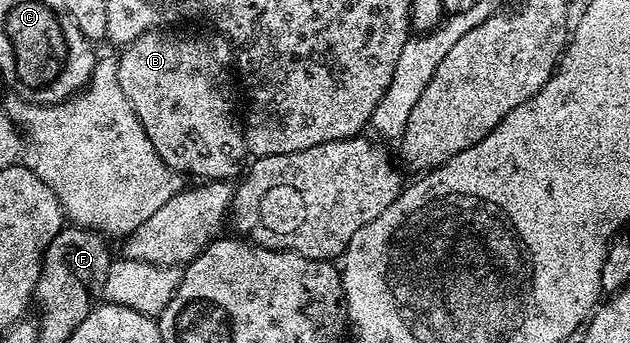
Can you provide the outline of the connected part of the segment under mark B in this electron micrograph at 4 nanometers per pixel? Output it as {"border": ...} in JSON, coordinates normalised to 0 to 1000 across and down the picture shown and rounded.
{"border":[[[256,87],[237,90],[233,102],[225,102],[216,122],[205,128],[195,146],[200,152],[192,152],[187,160],[187,233],[190,236],[190,259],[197,259],[197,283],[203,283],[210,318],[222,353],[222,364],[229,364],[229,388],[235,388],[235,411],[241,411],[248,446],[254,446],[254,458],[267,484],[276,490],[284,504],[294,504],[297,499],[302,510],[316,510],[313,519],[321,528],[370,525],[370,510],[378,496],[381,496],[379,501],[386,496],[387,478],[394,464],[394,443],[390,434],[390,388],[386,362],[381,356],[381,324],[379,315],[378,324],[371,315],[371,230],[365,222],[367,128],[346,96],[333,96],[329,114],[281,114],[279,105],[270,99],[276,96],[259,96]]]}

